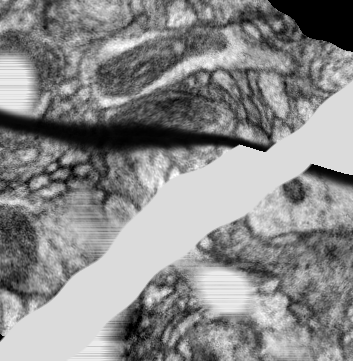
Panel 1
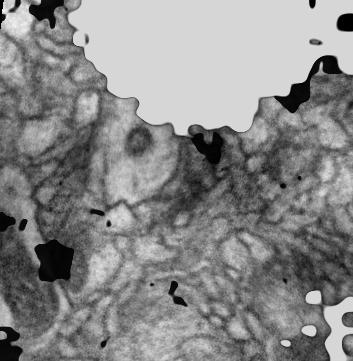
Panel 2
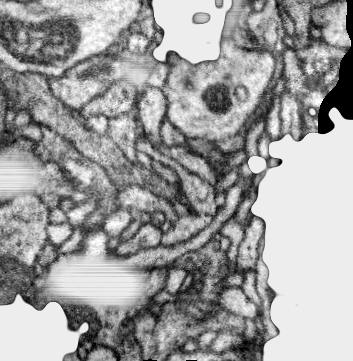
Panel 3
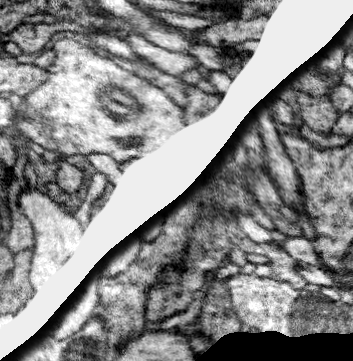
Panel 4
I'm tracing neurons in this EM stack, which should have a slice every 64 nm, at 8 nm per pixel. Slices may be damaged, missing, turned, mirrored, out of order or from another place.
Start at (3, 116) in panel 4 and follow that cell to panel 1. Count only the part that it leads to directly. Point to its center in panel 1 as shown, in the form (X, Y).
(274, 91)

